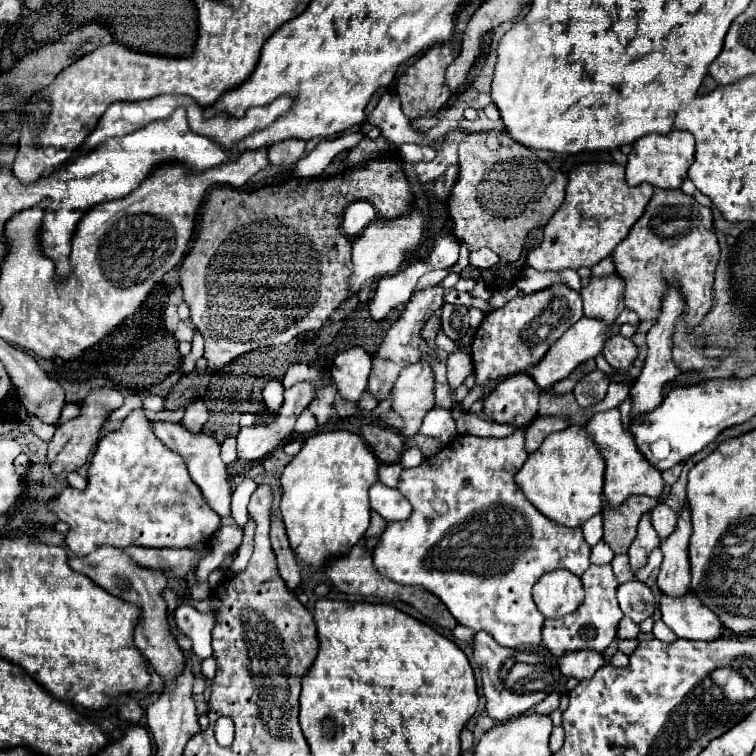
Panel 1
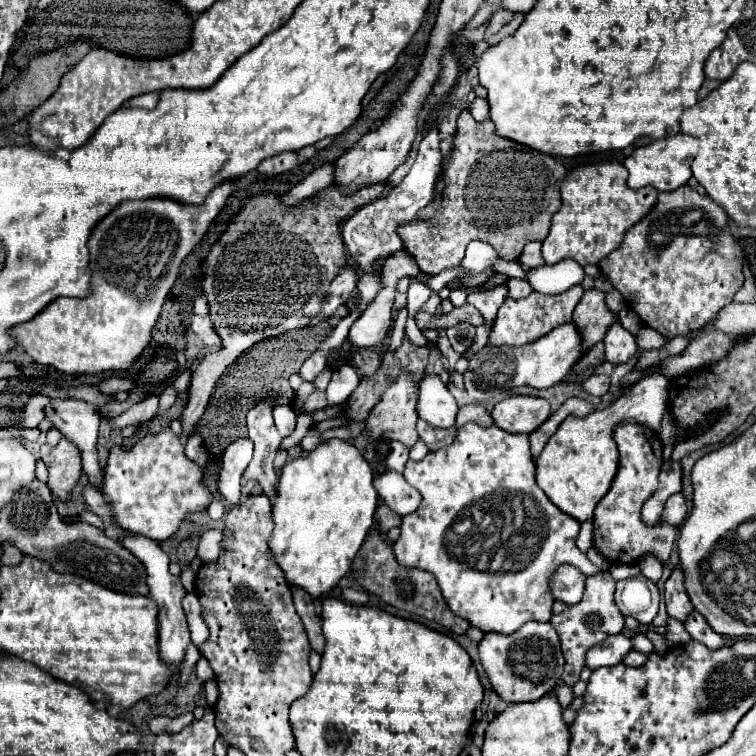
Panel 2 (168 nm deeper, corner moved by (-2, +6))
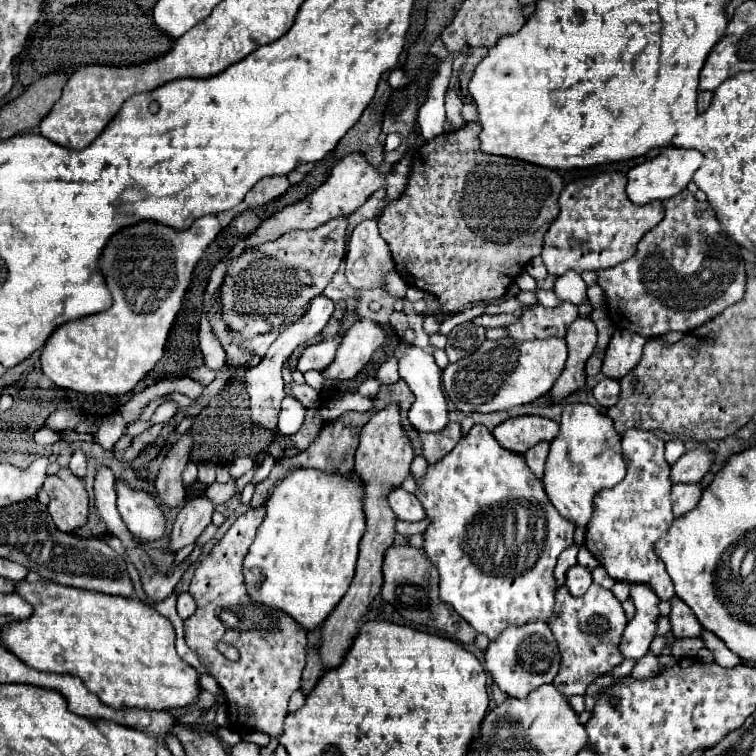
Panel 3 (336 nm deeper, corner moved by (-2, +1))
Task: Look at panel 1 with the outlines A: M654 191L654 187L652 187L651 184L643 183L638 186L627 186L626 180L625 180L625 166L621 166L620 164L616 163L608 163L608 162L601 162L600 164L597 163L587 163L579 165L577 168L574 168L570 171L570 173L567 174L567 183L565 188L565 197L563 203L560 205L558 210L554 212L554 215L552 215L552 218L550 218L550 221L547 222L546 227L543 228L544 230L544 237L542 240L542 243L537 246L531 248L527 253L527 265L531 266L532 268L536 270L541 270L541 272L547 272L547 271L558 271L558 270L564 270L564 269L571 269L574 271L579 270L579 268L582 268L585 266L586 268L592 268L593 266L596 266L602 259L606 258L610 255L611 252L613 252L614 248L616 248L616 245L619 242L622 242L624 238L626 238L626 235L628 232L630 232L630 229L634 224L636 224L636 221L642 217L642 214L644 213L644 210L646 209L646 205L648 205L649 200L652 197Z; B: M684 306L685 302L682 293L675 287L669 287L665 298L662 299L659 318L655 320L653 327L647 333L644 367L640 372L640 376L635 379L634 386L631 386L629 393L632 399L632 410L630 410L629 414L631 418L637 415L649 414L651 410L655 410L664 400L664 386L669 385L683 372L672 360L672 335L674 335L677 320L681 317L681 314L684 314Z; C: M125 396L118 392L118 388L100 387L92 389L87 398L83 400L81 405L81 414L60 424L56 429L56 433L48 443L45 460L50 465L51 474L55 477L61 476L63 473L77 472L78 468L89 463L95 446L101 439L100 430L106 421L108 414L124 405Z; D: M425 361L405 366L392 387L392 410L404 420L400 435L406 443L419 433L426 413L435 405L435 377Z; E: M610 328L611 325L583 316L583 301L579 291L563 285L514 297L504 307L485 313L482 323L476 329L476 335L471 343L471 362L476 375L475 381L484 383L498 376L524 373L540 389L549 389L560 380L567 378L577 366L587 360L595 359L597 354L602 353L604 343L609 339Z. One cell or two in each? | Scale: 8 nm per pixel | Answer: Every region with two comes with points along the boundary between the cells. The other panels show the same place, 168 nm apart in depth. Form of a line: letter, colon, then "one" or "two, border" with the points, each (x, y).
A: one
B: one
C: one
D: one
E: two, border (583, 317), (580, 317), (559, 337), (537, 362), (529, 365), (523, 372)

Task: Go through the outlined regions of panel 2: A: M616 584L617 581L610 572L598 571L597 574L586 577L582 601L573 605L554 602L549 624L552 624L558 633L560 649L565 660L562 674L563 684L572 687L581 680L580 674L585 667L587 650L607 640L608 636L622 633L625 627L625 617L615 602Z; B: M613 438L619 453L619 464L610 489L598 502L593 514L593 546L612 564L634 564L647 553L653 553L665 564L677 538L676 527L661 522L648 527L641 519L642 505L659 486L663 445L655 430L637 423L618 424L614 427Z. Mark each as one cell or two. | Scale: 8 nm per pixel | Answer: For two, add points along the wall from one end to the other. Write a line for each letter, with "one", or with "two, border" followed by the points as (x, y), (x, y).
A: one
B: one

